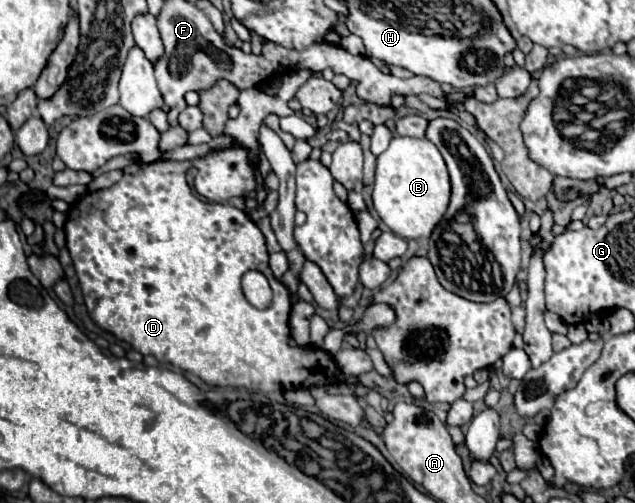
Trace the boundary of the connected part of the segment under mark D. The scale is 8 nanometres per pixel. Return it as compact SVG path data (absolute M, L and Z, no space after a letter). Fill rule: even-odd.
M231 148L227 152L213 152L192 161L159 160L145 164L135 174L123 174L123 178L111 188L89 192L71 204L64 225L66 248L71 254L78 282L81 282L91 320L105 332L131 344L143 356L151 354L159 362L197 374L209 386L247 388L267 394L341 380L355 382L355 376L345 376L327 352L313 346L299 348L293 342L287 326L291 300L287 296L287 288L283 288L269 270L269 252L257 224L233 206L205 202L191 192L185 172L195 168L201 160L223 162L223 156L235 162L235 170L249 172L249 178L255 178L255 168L248 163L247 150ZM247 270L257 270L269 278L273 290L271 308L257 310L243 296L241 276ZM311 370L315 370L321 380L307 380Z

